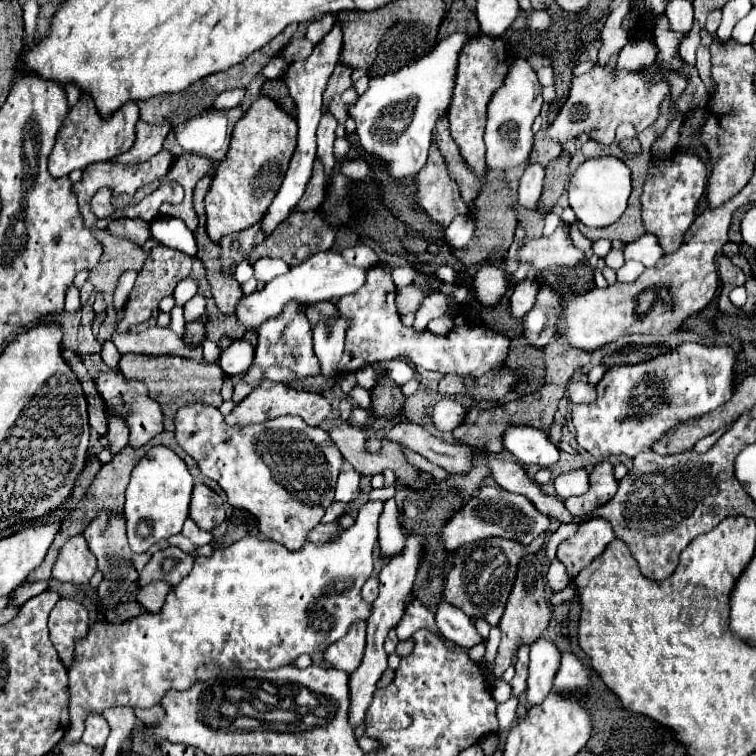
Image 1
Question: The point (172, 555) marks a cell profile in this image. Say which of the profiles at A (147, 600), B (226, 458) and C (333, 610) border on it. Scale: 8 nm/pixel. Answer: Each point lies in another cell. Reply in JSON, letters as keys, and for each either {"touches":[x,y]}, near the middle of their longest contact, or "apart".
{"A":{"touches":[156,580]},"B":"apart","C":{"touches":[189,572]}}

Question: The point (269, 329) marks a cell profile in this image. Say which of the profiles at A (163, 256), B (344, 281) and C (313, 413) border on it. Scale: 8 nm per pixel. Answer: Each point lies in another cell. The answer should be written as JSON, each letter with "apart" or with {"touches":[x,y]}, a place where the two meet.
{"A":"apart","B":{"touches":[281,311]},"C":{"touches":[273,381]}}

